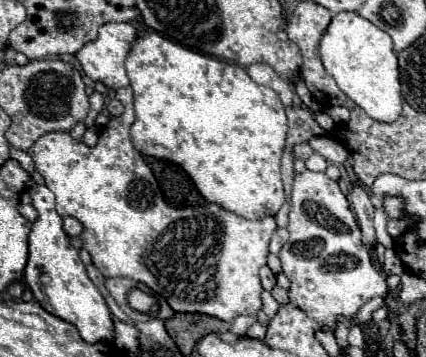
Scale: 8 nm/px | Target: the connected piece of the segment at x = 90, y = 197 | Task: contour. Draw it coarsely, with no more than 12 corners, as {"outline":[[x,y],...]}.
{"outline":[[125,113],[29,155],[105,277],[257,315],[275,219],[169,207]]}

